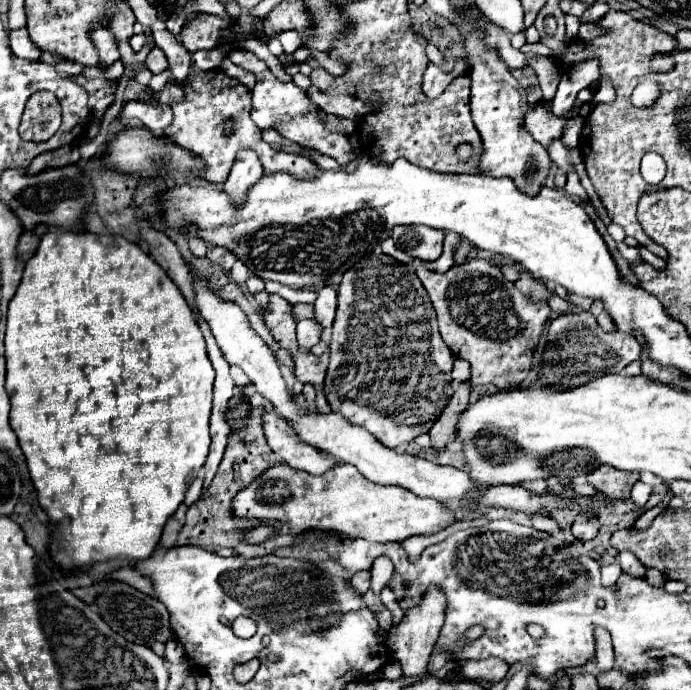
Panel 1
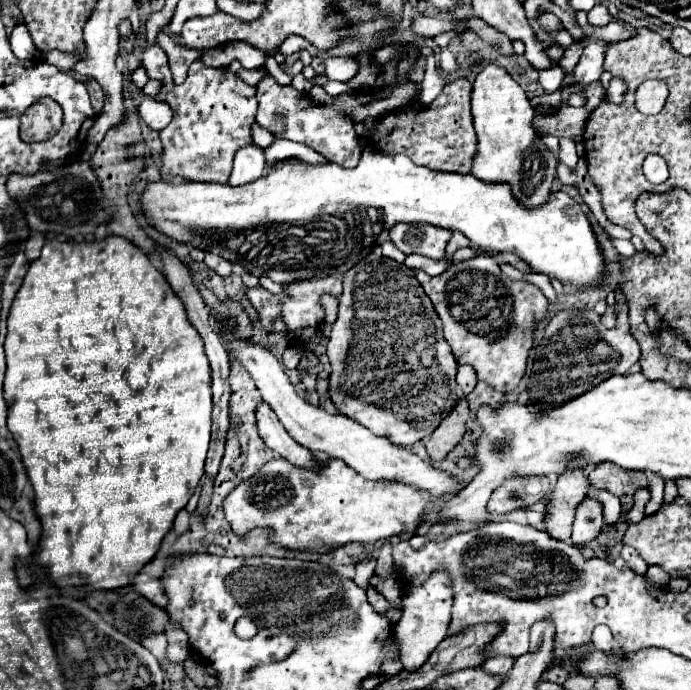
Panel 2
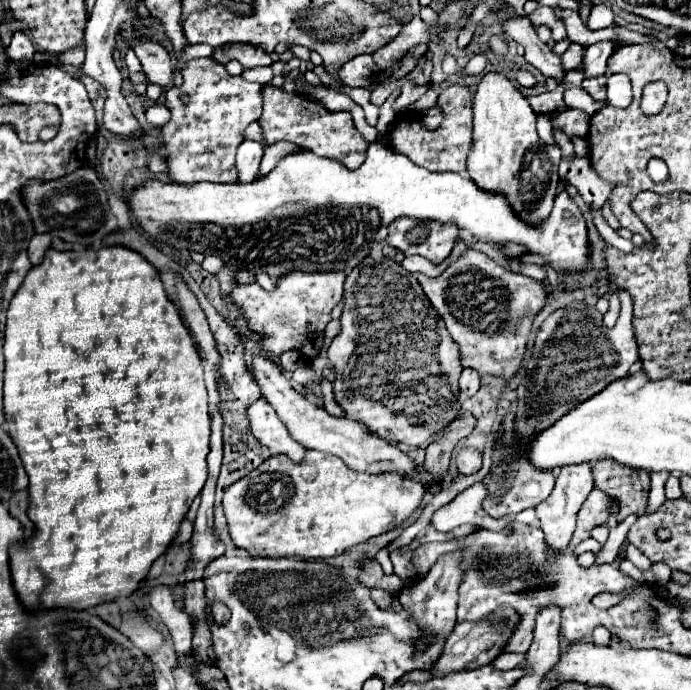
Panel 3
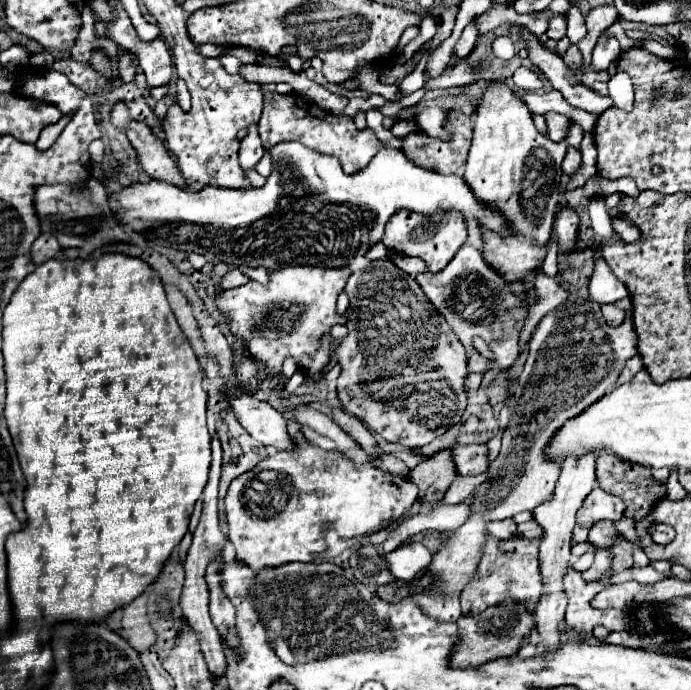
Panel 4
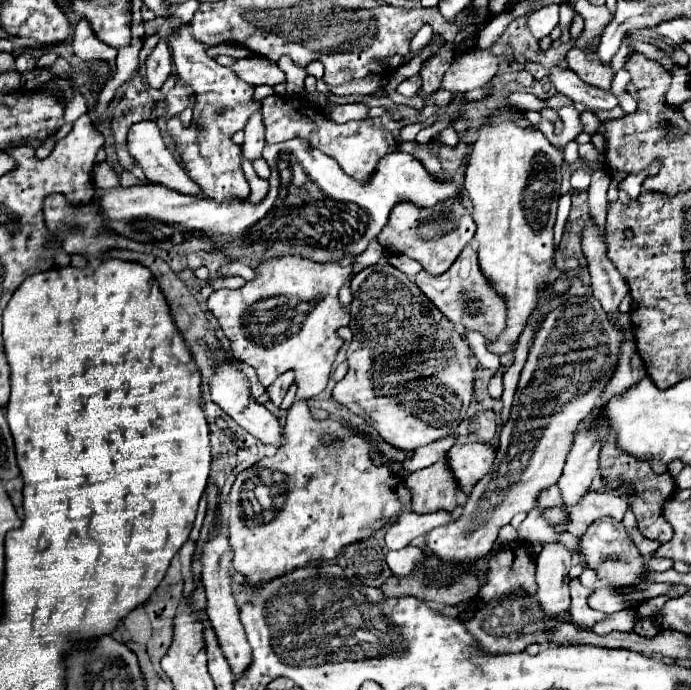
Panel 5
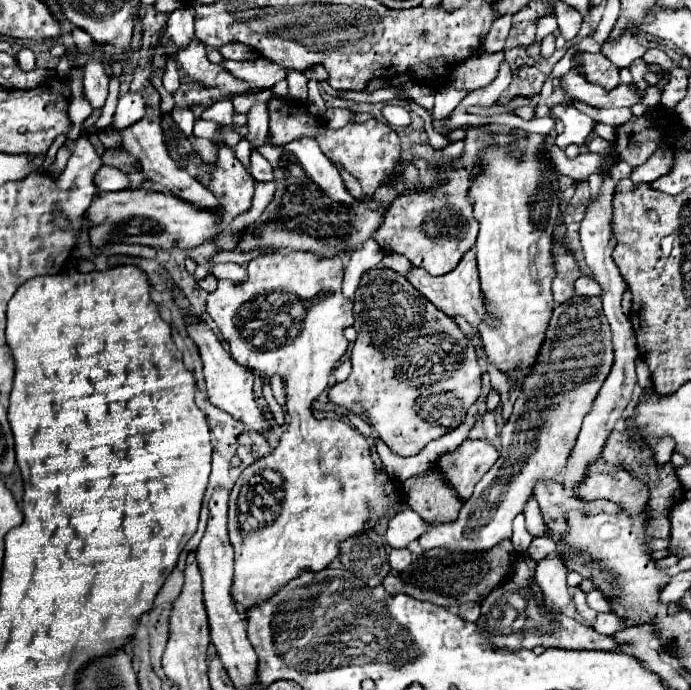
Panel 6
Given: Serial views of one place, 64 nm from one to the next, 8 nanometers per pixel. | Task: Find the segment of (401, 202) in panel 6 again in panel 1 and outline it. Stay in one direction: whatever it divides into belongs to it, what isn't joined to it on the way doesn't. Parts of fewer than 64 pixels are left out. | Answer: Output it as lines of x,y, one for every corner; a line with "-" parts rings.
396,226
396,230
392,230
392,238
408,256
436,260
442,254
442,230
432,230
428,226

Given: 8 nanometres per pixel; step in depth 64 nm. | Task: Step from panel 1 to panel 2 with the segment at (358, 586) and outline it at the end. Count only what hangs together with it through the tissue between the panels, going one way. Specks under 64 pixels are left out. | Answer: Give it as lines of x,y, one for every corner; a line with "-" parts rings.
371,558
367,563
356,566
354,582
361,588
367,589
370,578
373,576
376,565
376,558

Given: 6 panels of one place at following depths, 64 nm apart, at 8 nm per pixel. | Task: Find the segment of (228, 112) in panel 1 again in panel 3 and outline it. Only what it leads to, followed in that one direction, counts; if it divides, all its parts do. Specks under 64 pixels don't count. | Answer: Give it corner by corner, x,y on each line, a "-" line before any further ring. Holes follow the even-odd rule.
196,58
182,64
184,84
172,86
166,90
166,106
172,112
170,122
162,128
162,144
166,152
166,166
168,166
168,182
218,182
228,184
238,182
235,168
235,156
238,146
244,142
244,130
248,122
260,118
260,90
262,84
246,82
242,76
230,76
222,64
212,58
-
182,96
188,96
184,104

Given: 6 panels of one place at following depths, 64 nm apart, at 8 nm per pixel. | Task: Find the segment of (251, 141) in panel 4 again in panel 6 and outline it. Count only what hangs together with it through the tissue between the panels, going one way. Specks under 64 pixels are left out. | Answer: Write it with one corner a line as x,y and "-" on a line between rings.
266,102
254,104
248,112
248,136
246,140
250,142
252,150
258,150
262,144
266,144
268,136
268,112
266,112

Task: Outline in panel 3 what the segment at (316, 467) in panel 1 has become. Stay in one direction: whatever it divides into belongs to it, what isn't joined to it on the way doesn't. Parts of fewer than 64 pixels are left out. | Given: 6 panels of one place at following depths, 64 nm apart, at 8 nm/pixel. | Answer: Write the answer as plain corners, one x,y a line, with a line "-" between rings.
256,400
254,404
250,404
248,418
250,418
254,436
266,448
270,448
276,454
288,456
292,462
302,462
302,458
306,454
304,446
300,446
298,442
294,442
290,438
284,422
280,422
278,414
272,410
272,406
268,406
268,402

